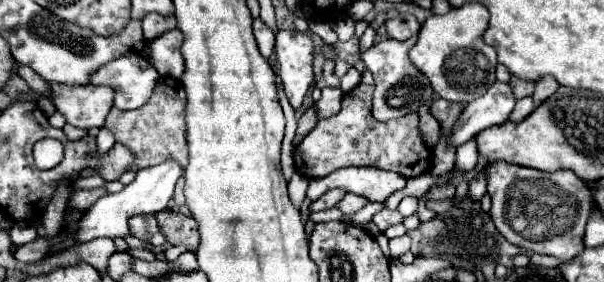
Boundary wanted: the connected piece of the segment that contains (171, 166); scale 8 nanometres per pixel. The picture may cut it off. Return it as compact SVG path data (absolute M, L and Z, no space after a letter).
M166 160L166 162L158 164L158 166L140 170L136 180L132 184L124 186L122 192L108 194L108 196L100 198L90 210L84 212L82 220L78 222L78 230L74 234L74 240L80 244L80 242L94 240L98 236L108 236L108 238L126 238L126 236L130 236L128 218L138 216L138 214L152 214L152 212L166 210L168 202L170 202L170 198L174 194L176 180L180 176L182 176L182 168L174 160Z

